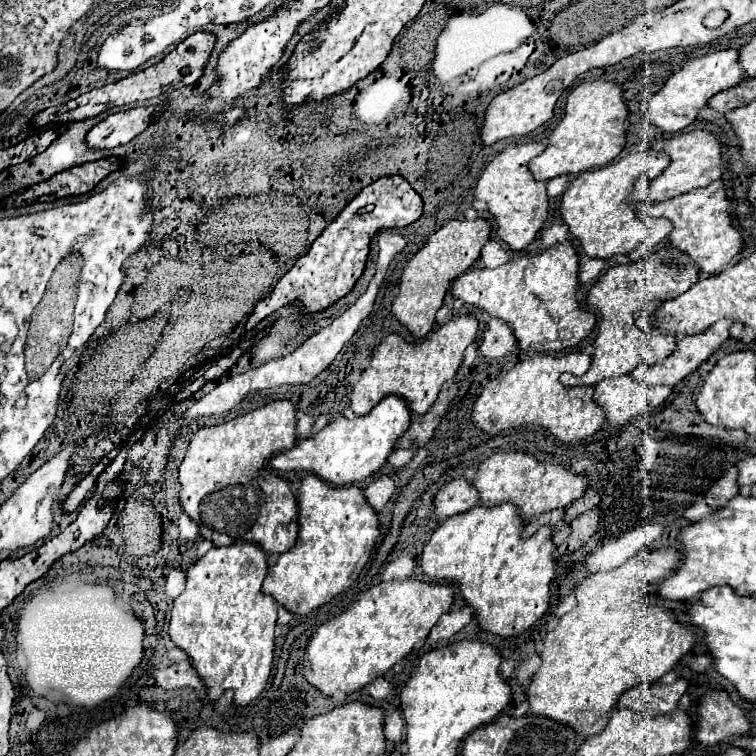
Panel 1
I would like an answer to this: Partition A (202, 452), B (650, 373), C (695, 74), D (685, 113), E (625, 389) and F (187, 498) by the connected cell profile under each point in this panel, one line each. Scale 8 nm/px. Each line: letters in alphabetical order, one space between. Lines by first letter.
A F
B
C D
E

